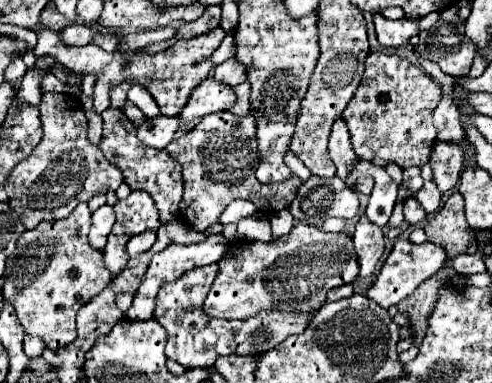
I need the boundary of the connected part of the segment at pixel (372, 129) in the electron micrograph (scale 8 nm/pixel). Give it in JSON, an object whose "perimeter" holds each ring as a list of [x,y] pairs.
{"perimeter":[[[375,51],[367,57],[365,65],[367,67],[363,73],[363,81],[357,87],[351,103],[343,111],[343,119],[347,123],[355,155],[363,161],[375,163],[377,167],[385,167],[387,163],[395,163],[401,169],[413,165],[423,167],[429,161],[431,147],[435,145],[435,137],[437,137],[437,129],[433,125],[433,109],[441,99],[441,87],[421,67],[409,63],[407,59],[395,53]]]}

